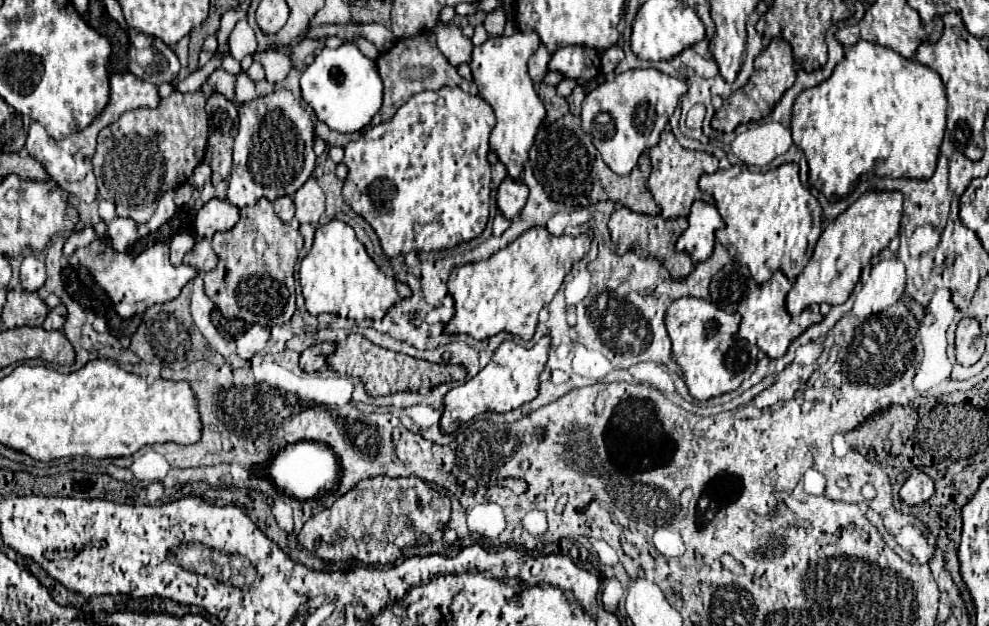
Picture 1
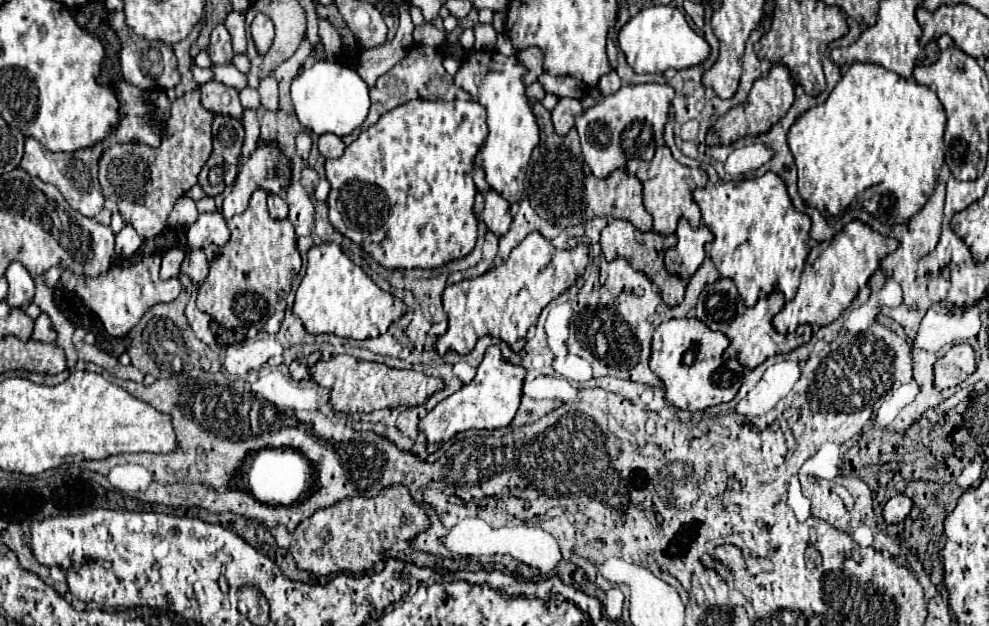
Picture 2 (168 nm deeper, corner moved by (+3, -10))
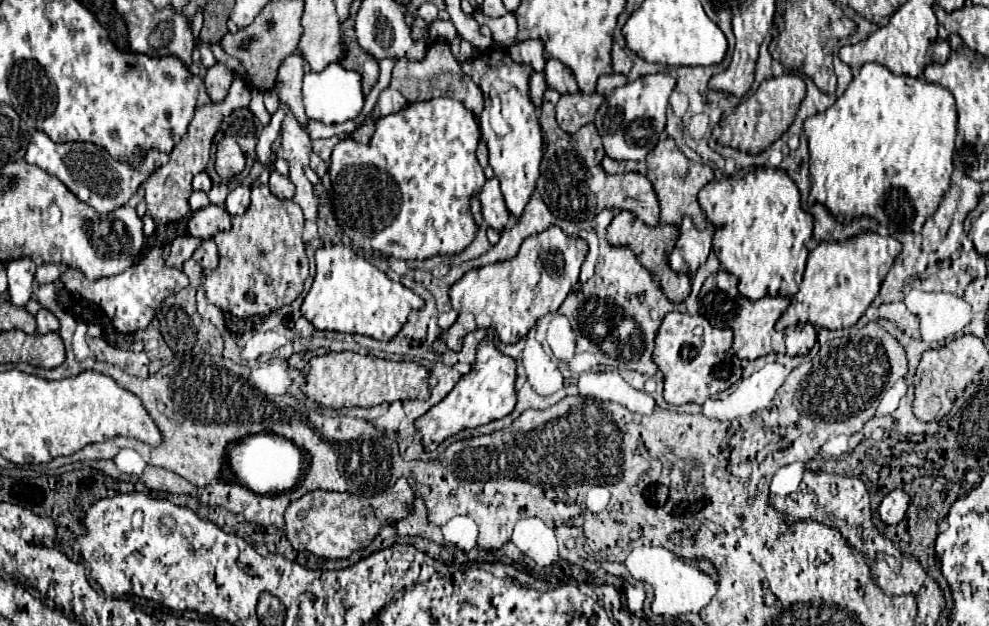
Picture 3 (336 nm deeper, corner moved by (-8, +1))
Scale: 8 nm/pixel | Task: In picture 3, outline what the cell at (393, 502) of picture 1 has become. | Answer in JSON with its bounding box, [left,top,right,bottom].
[283,478,413,558]

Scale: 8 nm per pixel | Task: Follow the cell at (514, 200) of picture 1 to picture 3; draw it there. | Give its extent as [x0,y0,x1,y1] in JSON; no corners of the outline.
[479,178,509,232]

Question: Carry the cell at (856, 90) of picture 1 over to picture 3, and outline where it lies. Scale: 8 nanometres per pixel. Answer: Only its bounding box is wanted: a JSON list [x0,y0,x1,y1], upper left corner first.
[805,64,957,234]

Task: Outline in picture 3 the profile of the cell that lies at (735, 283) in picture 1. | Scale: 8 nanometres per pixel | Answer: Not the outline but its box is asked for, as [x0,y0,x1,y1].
[699,270,789,360]

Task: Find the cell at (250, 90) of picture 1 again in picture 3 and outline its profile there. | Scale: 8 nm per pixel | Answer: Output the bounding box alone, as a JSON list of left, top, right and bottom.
[205,184,309,318]

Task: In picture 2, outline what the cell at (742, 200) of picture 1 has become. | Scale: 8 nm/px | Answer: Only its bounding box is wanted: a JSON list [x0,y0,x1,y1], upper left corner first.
[694,173,810,305]

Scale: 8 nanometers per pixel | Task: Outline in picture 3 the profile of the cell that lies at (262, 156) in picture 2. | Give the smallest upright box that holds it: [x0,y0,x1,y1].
[225,186,251,216]

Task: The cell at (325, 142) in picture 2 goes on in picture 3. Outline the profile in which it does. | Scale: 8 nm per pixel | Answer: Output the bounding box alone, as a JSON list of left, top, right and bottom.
[369,88,407,118]

